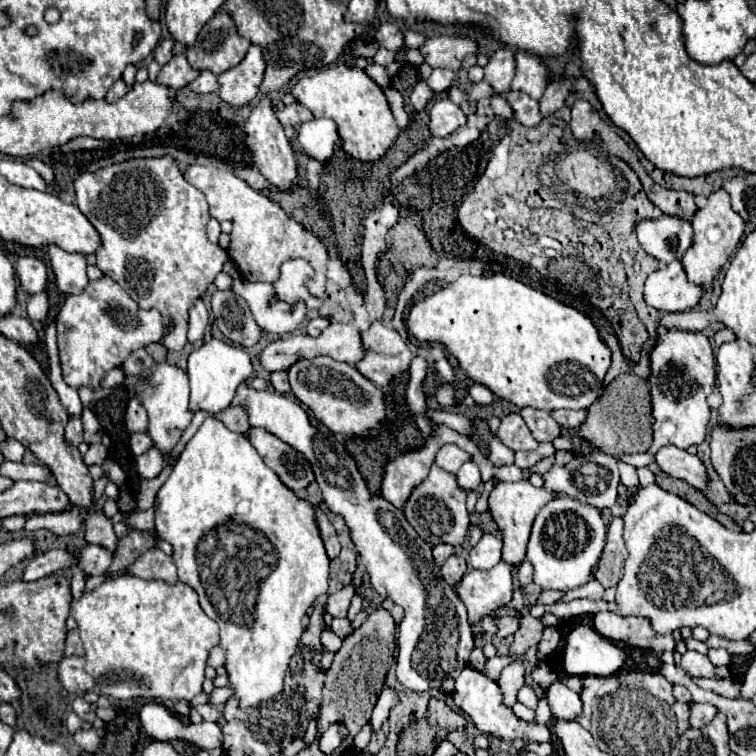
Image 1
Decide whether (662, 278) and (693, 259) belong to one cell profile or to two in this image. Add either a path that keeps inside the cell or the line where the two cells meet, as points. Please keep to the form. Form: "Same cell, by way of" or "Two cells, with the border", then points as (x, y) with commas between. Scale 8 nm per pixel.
Two cells, with the border (680, 260), (681, 265), (683, 266), (683, 269), (686, 273), (687, 281), (689, 283), (695, 284), (696, 286), (702, 287), (704, 289), (704, 292)

